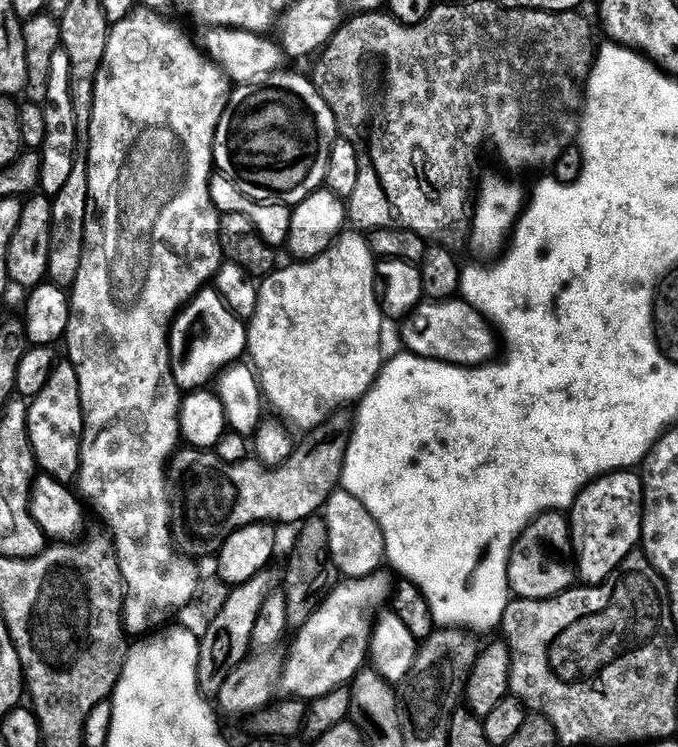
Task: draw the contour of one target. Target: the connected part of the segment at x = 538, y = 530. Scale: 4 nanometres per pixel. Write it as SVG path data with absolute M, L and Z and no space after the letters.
M553 510L551 512L543 512L541 516L536 517L526 526L526 530L516 540L516 544L512 547L512 553L508 559L508 587L513 597L522 600L552 600L556 596L561 596L573 587L574 574L566 574L562 568L558 568L556 564L552 564L546 558L546 544L560 544L560 542L570 542L570 520L563 511Z

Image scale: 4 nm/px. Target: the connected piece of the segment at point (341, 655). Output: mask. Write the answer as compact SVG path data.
M384 570L353 580L344 578L324 597L318 610L295 633L296 641L286 652L279 687L289 697L311 702L330 694L336 688L351 685L353 678L365 667L370 656L374 621L381 615L383 604L389 603L394 581Z

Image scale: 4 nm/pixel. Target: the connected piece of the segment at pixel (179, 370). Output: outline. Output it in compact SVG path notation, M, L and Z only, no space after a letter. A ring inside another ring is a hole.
M209 286L196 295L183 312L172 321L172 376L181 390L200 390L217 379L225 368L237 363L248 350L245 321L224 305L215 287Z

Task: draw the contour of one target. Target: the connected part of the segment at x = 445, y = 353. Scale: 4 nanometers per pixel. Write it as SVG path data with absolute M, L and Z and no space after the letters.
M453 298L439 302L421 302L412 311L411 316L404 317L402 321L404 327L404 344L409 353L414 356L421 356L423 360L439 362L444 366L459 366L461 368L475 368L483 366L493 359L498 348L498 336L493 325L484 319L481 312L476 311L467 300L463 298Z

